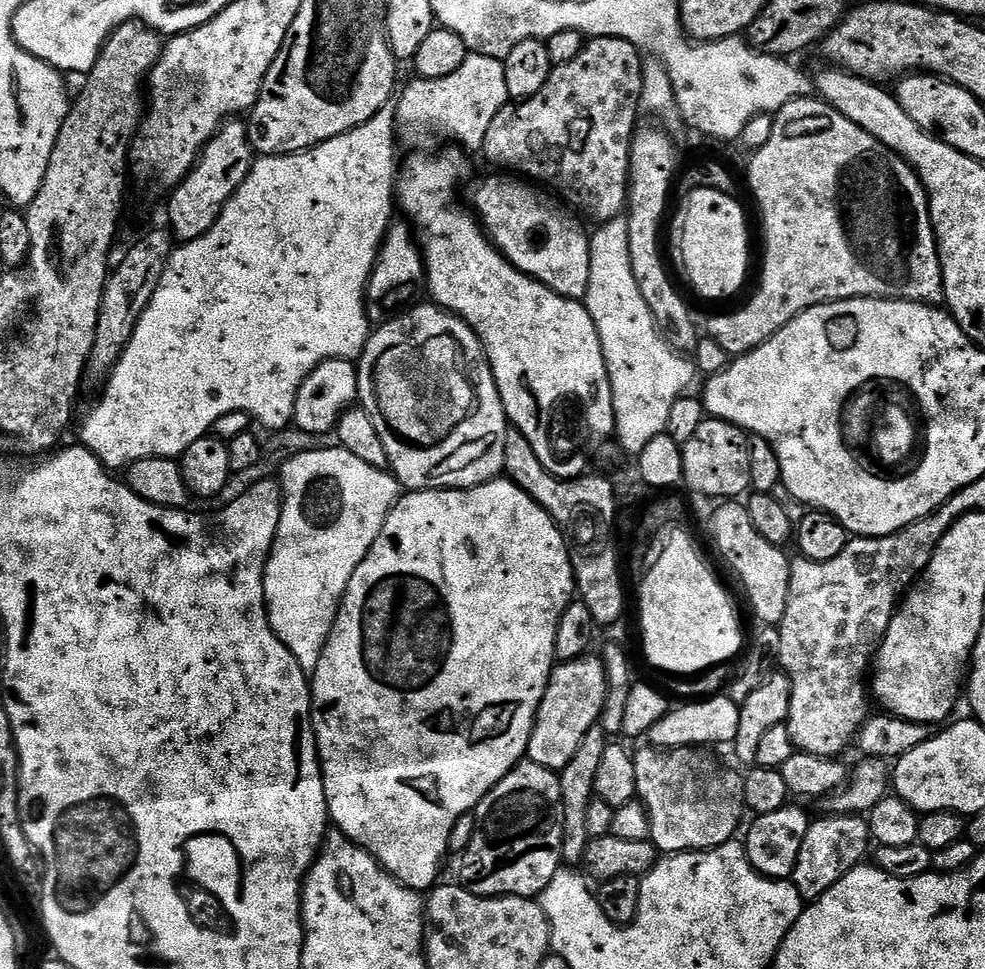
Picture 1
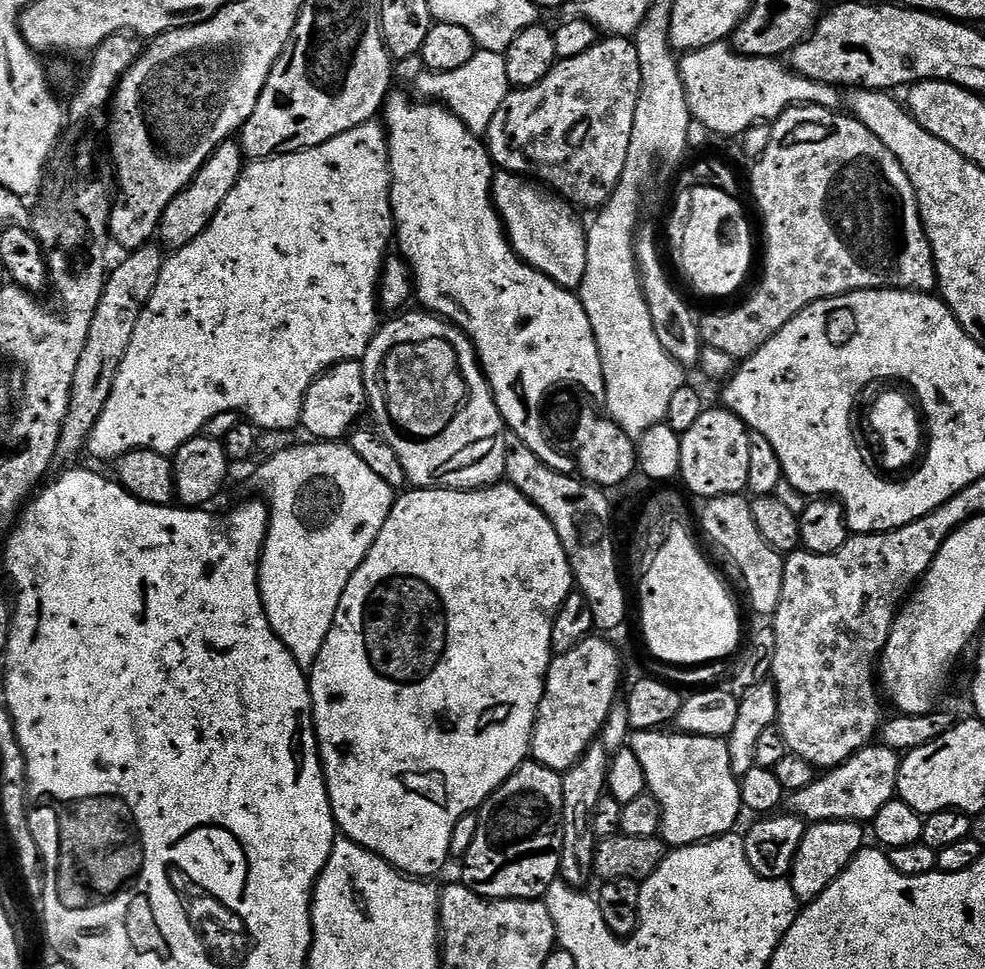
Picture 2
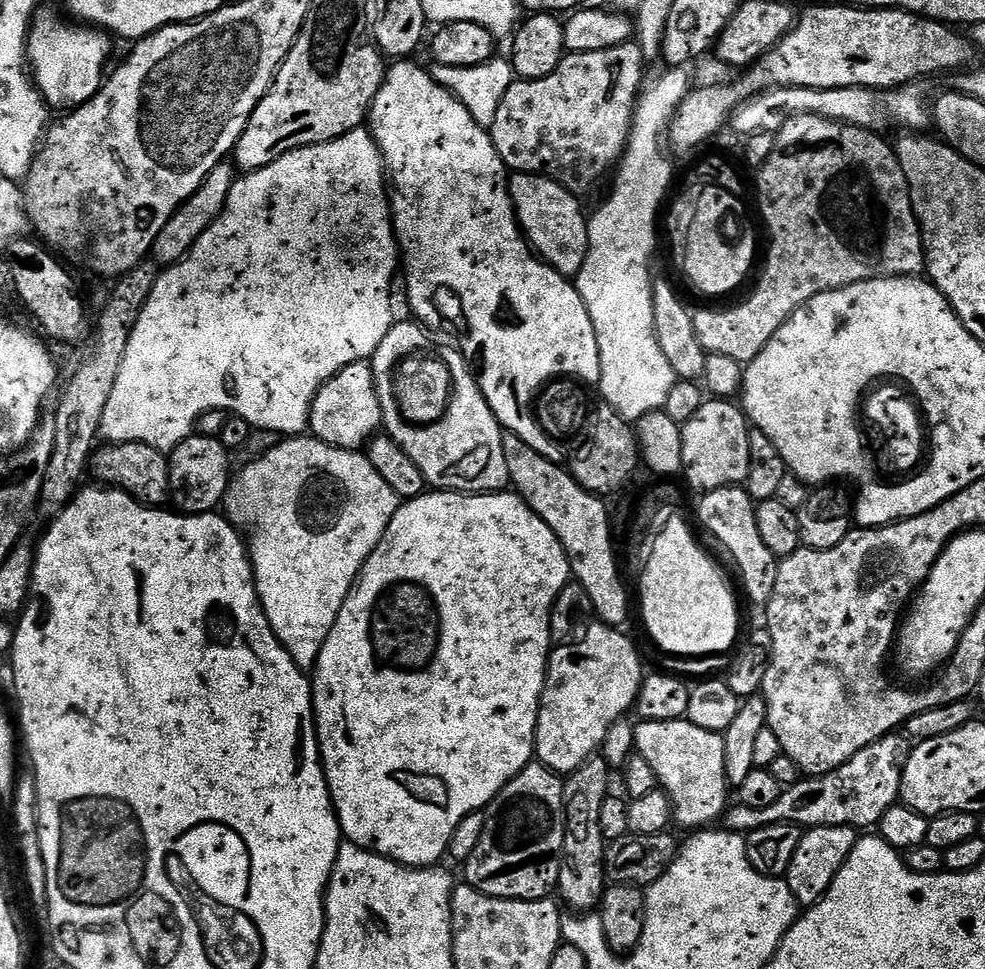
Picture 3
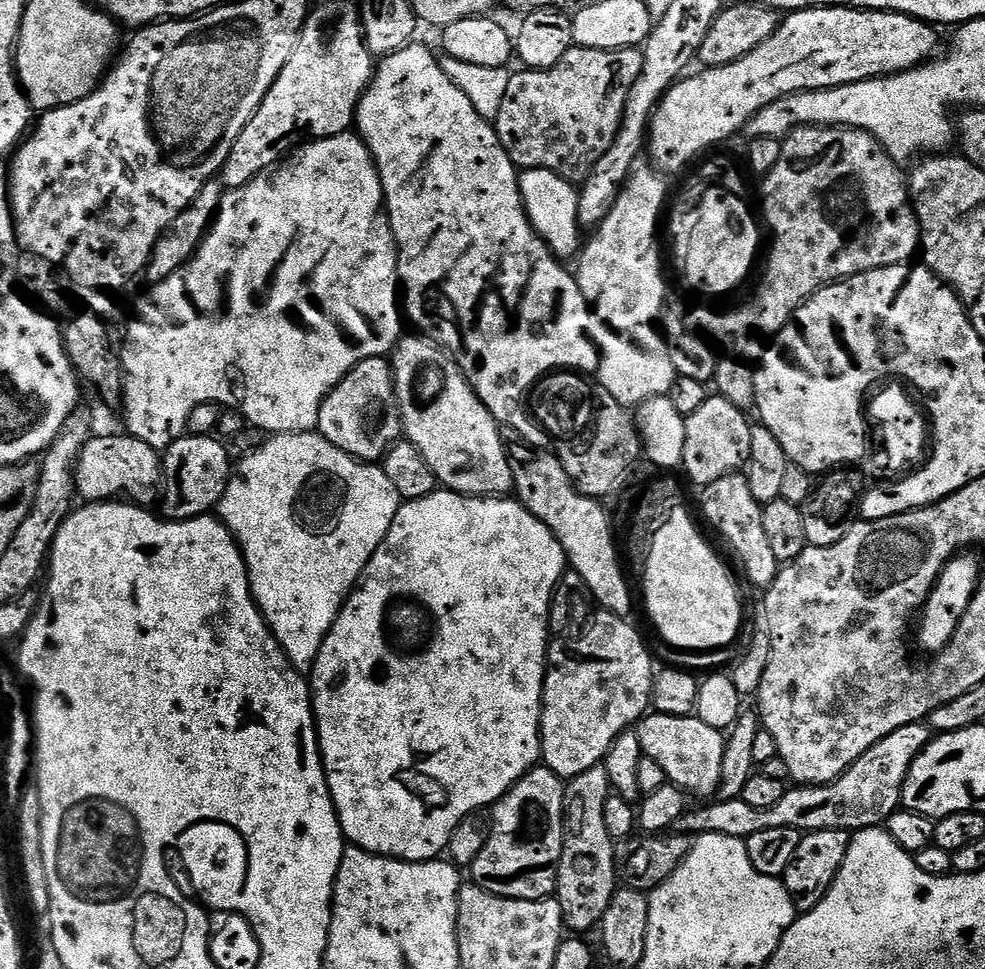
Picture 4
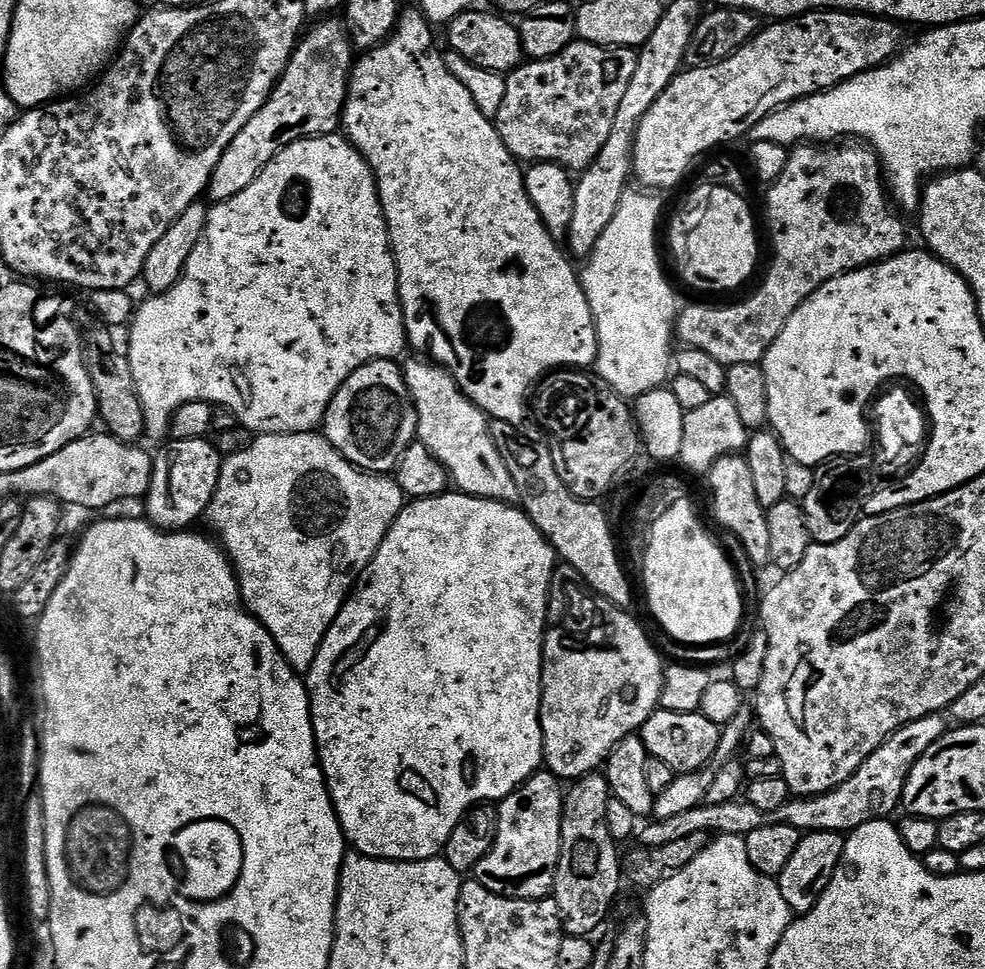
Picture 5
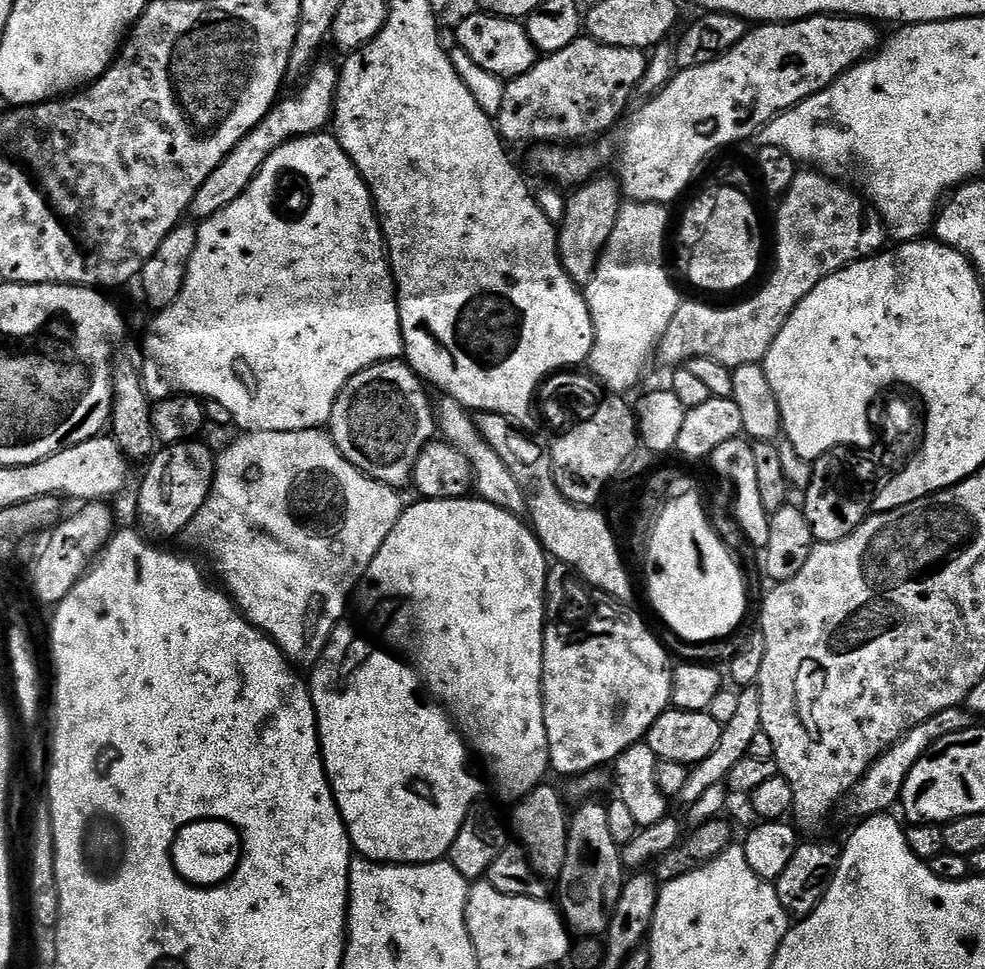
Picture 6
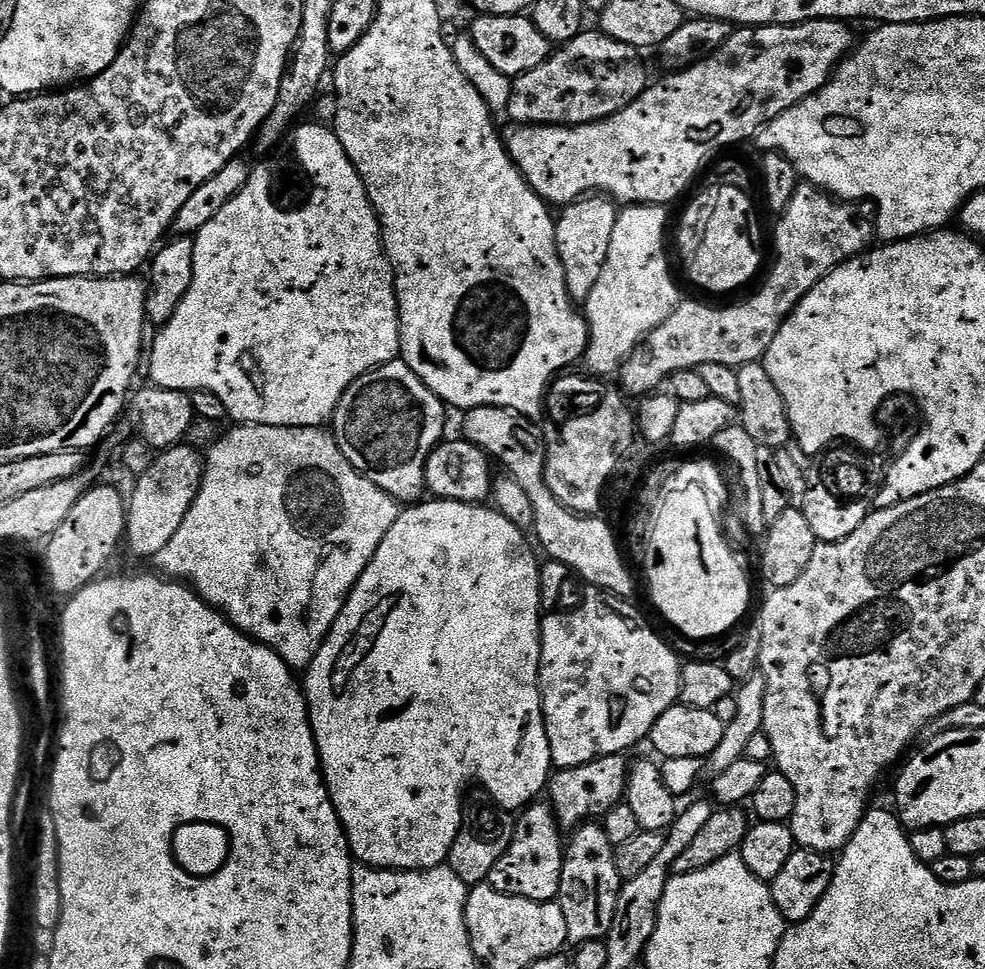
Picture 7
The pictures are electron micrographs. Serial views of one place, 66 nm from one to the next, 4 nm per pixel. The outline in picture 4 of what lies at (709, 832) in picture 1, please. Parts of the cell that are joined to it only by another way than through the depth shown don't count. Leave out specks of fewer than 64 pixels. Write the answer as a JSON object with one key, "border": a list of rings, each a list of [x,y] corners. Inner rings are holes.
{"border":[[[653,711],[651,714],[645,715],[643,719],[635,725],[635,732],[638,734],[638,742],[642,742],[642,750],[644,755],[654,758],[654,762],[658,762],[658,766],[662,766],[664,771],[664,778],[667,783],[674,784],[676,787],[683,789],[683,791],[692,798],[695,796],[708,796],[704,798],[712,798],[719,793],[720,779],[722,778],[722,754],[724,753],[724,741],[726,739],[725,733],[714,726],[706,726],[706,722],[702,722],[700,717],[693,714],[691,716],[675,716],[674,714],[662,714],[661,712]]]}

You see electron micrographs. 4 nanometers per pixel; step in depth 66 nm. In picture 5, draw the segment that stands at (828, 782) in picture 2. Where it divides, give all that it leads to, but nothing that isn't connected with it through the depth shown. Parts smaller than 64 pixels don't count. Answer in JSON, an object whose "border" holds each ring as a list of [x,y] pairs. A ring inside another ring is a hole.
{"border":[[[931,712],[926,718],[918,718],[906,726],[902,726],[893,736],[889,736],[862,766],[842,786],[834,791],[817,796],[801,796],[789,799],[773,812],[763,812],[755,806],[750,806],[743,799],[737,798],[730,802],[718,802],[717,804],[703,803],[694,810],[685,810],[674,818],[653,819],[639,829],[638,840],[645,848],[657,848],[667,846],[670,842],[690,838],[690,834],[707,832],[716,836],[749,836],[754,830],[758,830],[767,824],[789,824],[799,828],[801,833],[809,832],[852,832],[858,826],[866,822],[874,822],[891,817],[895,808],[901,807],[904,798],[904,787],[908,781],[910,770],[949,731],[950,720],[947,715],[939,712]]]}

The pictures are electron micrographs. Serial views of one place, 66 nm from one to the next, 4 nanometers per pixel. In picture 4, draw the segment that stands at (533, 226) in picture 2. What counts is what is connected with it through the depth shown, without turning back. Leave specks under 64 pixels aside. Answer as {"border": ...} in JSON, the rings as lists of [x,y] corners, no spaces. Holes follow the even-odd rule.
{"border":[[[525,168],[520,172],[520,193],[534,230],[548,244],[552,255],[564,262],[568,262],[571,256],[572,259],[579,257],[582,251],[582,229],[578,222],[580,194],[577,185],[554,174],[554,170]]]}

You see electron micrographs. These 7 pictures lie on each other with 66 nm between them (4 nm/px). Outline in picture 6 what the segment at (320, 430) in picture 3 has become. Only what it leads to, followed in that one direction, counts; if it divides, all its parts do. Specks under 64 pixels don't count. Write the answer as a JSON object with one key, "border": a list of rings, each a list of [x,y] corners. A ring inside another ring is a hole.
{"border":[[[403,359],[384,360],[354,374],[334,402],[332,441],[359,472],[391,488],[407,489],[418,454],[438,432],[434,400],[427,391],[425,381]]]}

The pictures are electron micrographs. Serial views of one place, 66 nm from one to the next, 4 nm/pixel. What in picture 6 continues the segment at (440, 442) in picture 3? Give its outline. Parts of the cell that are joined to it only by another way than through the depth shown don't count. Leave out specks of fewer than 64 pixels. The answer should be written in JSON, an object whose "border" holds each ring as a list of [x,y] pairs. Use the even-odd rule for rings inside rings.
{"border":[[[444,398],[441,401],[441,404],[439,401],[434,408],[439,435],[452,447],[459,450],[470,462],[475,495],[502,510],[523,517],[526,505],[522,486],[518,486],[518,482],[514,482],[514,474],[510,474],[510,470],[506,470],[506,462],[502,462],[502,458],[498,458],[498,454],[494,454],[492,447],[482,438],[482,434],[476,428],[473,413],[456,400]]]}

